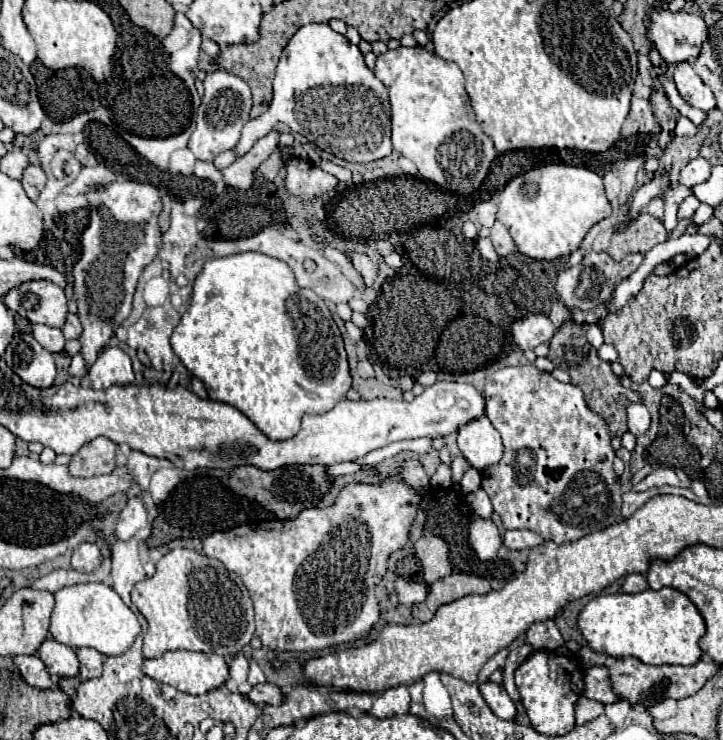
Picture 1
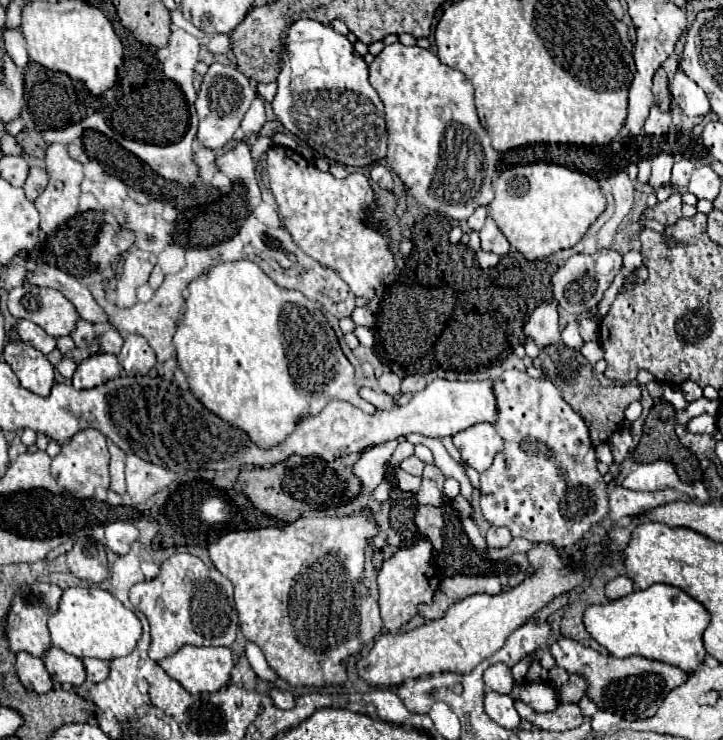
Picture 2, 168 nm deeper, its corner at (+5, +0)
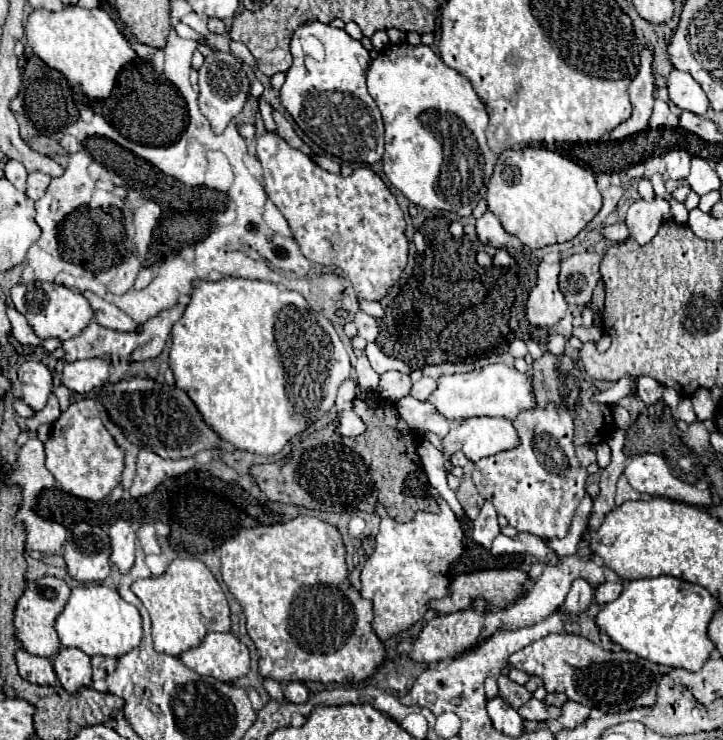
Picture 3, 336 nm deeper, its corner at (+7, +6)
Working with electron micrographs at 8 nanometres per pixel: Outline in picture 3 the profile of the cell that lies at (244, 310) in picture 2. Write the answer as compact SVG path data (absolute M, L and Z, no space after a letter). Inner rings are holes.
M233 276L223 278L219 282L195 282L193 292L191 292L191 302L187 304L181 320L175 322L175 326L171 330L171 336L173 336L173 342L171 342L171 352L169 352L169 366L171 366L173 374L175 374L177 388L187 392L187 396L193 400L199 414L203 416L205 424L213 432L217 432L223 440L231 442L237 450L247 450L247 452L255 452L255 454L263 454L263 456L279 454L283 450L283 446L293 436L303 432L317 418L325 416L335 404L337 388L343 384L343 380L349 378L349 372L351 372L349 356L347 356L345 346L343 346L341 338L337 336L333 324L323 314L309 310L309 304L305 302L305 298L301 294L291 292L291 290L281 290L271 282L233 278Z

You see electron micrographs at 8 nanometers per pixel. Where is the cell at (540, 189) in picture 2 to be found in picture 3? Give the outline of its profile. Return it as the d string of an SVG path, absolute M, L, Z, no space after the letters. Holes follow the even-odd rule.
M523 148L523 150L505 150L495 164L495 172L487 186L487 204L505 230L517 236L527 248L543 248L555 242L567 242L575 238L601 210L601 194L595 184L591 170L575 164L573 160L543 148Z

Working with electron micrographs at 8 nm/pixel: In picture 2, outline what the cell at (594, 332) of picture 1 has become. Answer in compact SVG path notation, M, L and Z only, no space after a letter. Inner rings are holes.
M583 318L579 324L579 332L585 342L595 342L599 338L599 324L593 318Z

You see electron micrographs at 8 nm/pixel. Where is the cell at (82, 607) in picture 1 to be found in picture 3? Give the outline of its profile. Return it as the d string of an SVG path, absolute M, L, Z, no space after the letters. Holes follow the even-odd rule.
M83 584L71 590L71 598L65 610L55 622L55 630L63 646L73 646L89 656L119 658L137 648L143 636L139 610L125 602L117 590L105 584Z

